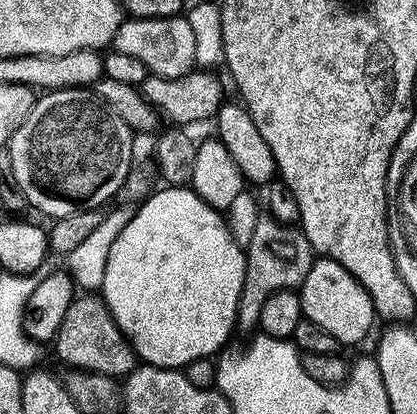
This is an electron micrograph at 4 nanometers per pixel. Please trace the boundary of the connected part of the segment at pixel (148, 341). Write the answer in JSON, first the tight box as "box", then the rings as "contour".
{"box":[100,187,246,370],"contour":[[[162,187],[159,193],[157,191],[151,192],[134,209],[134,217],[128,223],[128,227],[124,227],[124,231],[120,231],[116,243],[112,243],[112,251],[108,251],[108,267],[104,271],[100,296],[106,302],[106,306],[110,308],[115,323],[118,324],[120,331],[130,342],[135,354],[145,364],[181,370],[188,363],[201,357],[213,358],[223,348],[221,345],[229,339],[230,332],[235,332],[238,320],[238,300],[244,283],[245,270],[246,254],[243,246],[236,244],[233,235],[230,234],[230,228],[226,226],[225,216],[219,210],[209,206],[204,199],[198,197],[190,187]]]}

